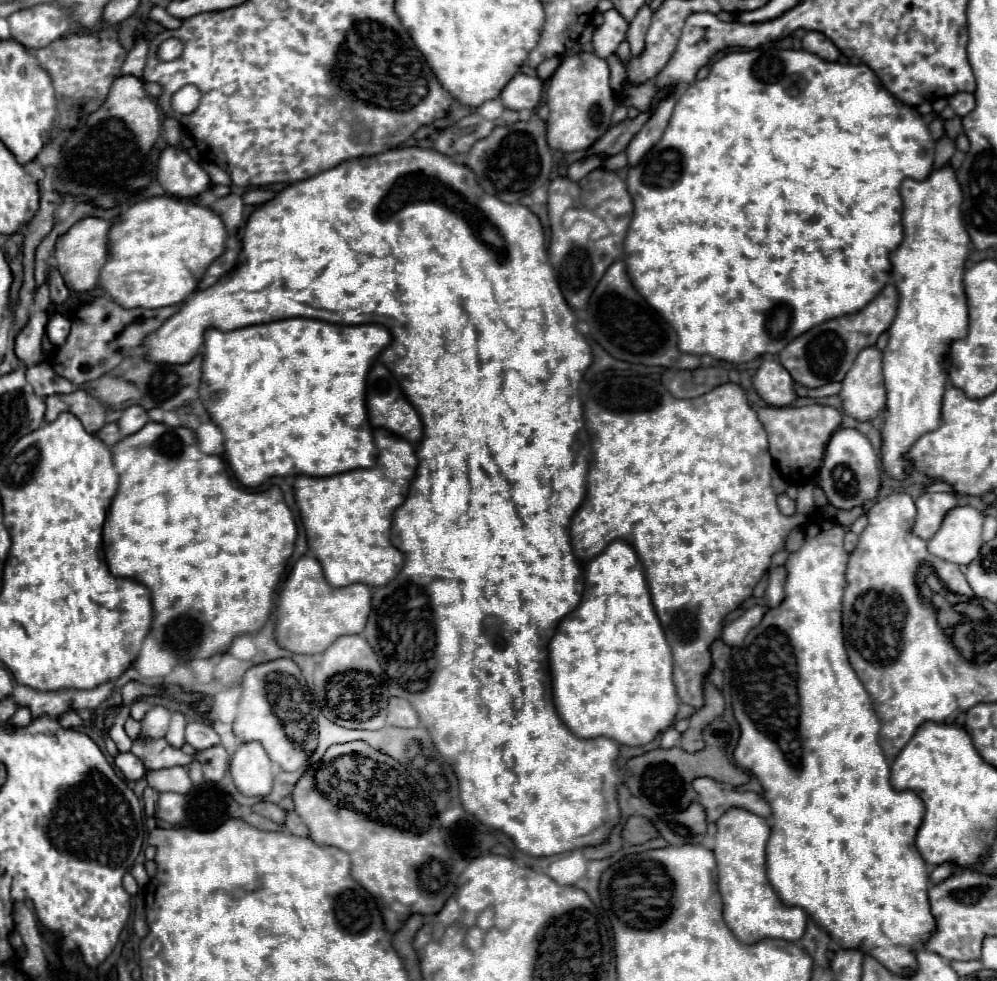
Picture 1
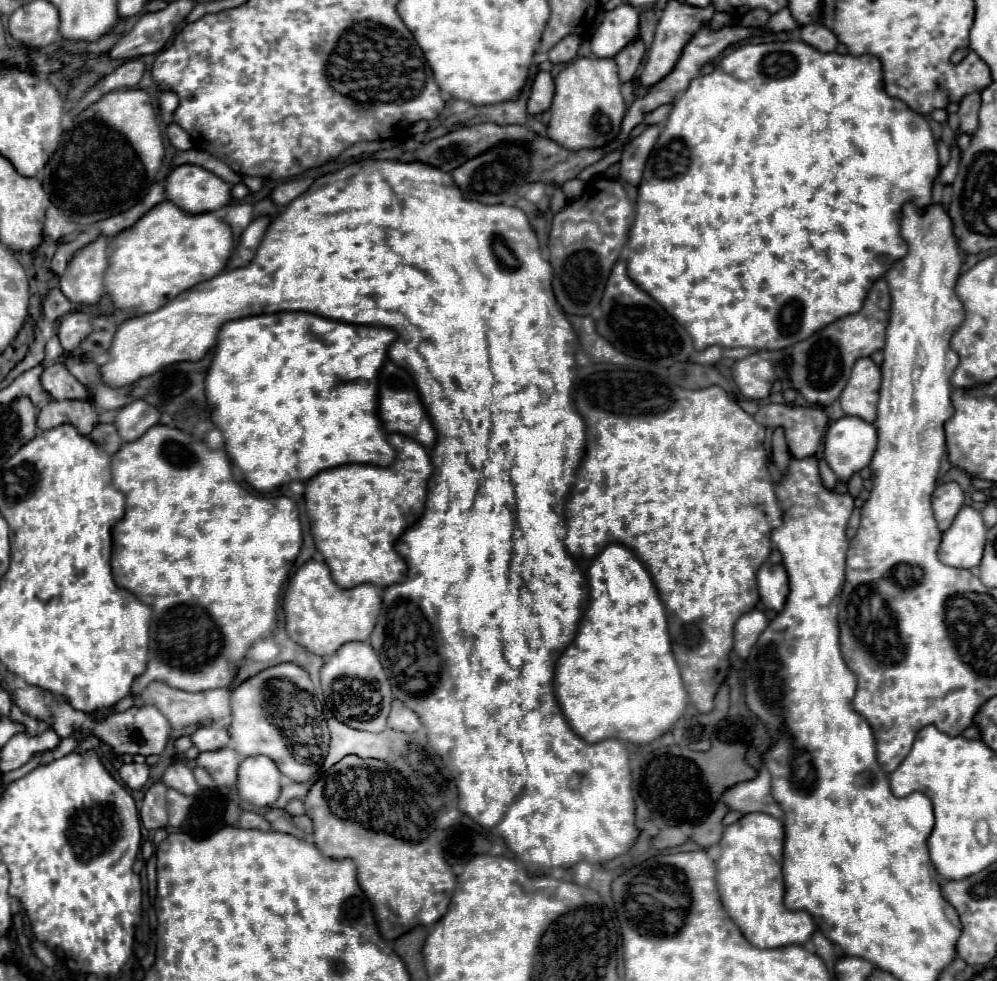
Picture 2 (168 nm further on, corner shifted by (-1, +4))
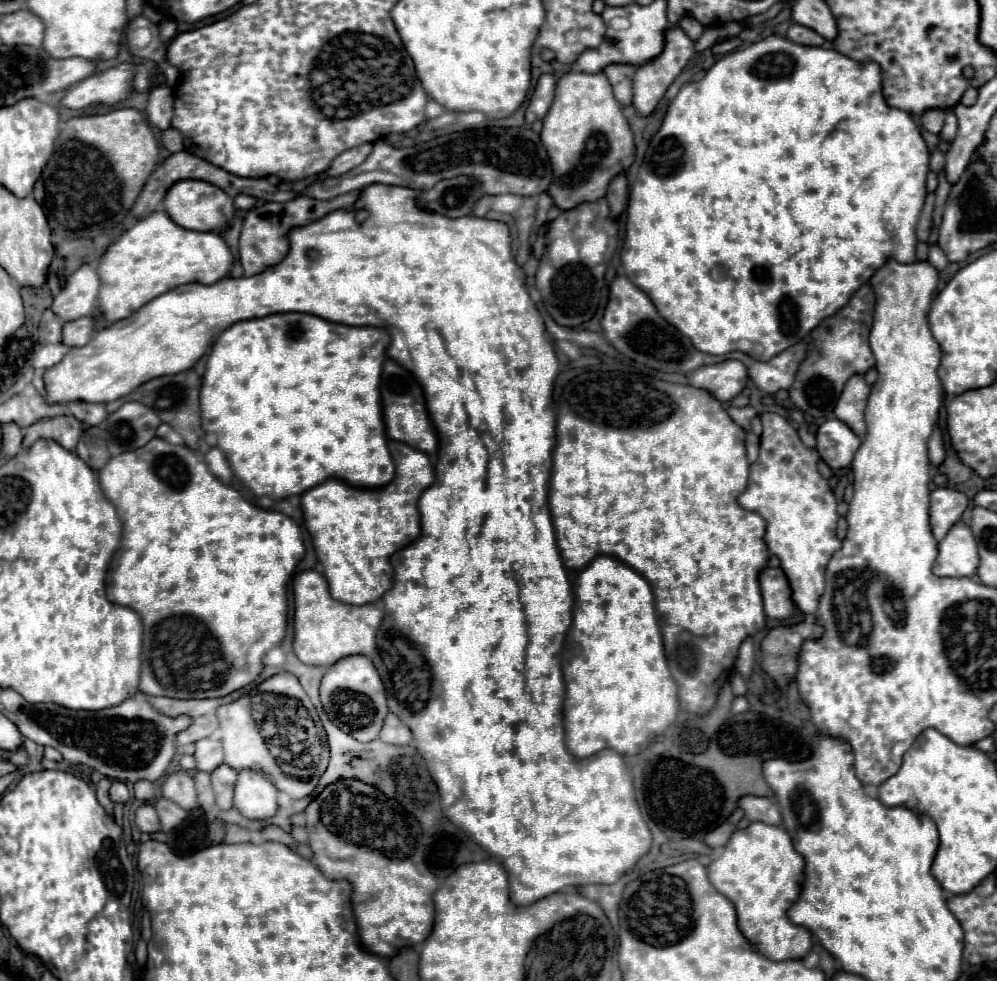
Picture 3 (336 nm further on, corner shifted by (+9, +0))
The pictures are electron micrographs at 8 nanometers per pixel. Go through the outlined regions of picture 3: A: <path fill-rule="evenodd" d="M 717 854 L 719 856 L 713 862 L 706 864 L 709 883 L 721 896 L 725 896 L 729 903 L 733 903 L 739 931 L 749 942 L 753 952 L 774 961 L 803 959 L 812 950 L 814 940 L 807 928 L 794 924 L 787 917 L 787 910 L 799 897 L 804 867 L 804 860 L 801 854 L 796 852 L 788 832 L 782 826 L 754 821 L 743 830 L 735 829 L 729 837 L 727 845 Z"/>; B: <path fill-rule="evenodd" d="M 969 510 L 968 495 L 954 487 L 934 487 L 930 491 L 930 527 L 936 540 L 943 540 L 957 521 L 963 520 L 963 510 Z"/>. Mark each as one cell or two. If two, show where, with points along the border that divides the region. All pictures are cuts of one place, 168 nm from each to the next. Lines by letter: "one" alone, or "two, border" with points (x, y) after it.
A: one
B: one

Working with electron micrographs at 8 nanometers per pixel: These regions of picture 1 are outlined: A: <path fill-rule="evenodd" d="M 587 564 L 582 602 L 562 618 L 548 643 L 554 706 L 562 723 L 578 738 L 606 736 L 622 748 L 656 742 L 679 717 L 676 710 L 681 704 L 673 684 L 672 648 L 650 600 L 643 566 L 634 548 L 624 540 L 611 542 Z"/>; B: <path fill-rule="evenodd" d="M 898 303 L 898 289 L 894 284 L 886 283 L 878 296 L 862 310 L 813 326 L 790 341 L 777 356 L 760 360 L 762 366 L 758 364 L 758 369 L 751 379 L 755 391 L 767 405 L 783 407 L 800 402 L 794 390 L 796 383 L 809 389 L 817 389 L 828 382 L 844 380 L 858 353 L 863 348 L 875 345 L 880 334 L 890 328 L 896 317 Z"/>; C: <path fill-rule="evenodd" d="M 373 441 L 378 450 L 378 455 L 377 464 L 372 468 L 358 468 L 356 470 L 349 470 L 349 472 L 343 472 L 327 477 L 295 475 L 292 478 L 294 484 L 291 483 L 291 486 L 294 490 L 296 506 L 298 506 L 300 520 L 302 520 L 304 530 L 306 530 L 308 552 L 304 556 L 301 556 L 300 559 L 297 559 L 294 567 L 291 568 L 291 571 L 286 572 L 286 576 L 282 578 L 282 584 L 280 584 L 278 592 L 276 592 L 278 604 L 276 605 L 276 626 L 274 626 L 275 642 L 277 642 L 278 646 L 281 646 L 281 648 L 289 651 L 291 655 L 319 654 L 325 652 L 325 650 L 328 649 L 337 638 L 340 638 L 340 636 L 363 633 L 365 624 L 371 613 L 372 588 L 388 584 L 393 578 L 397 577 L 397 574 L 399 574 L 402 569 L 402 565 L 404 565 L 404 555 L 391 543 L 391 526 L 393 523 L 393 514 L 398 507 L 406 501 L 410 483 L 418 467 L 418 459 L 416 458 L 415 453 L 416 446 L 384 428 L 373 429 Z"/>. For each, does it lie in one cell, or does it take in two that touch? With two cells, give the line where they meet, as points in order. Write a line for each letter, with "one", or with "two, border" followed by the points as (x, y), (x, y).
A: one
B: two, border (774, 357), (785, 369), (797, 382)
C: two, border (304, 556), (311, 555), (317, 561), (324, 578), (331, 585), (360, 582), (372, 587)

